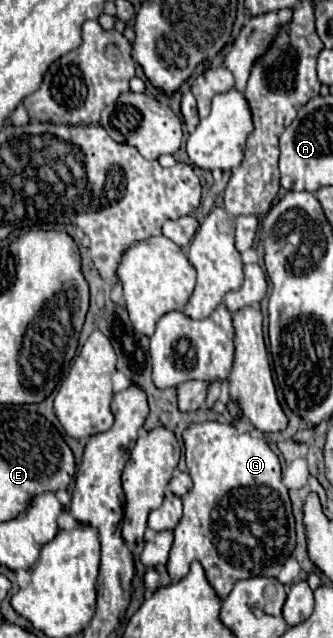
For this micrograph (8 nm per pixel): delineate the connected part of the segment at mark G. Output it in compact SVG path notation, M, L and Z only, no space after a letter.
M204 422L194 424L184 432L184 454L188 474L194 482L192 490L182 498L184 516L174 528L174 544L168 558L168 572L172 582L186 576L192 560L200 560L208 582L226 598L232 586L242 578L278 576L284 562L296 546L294 516L288 490L280 482L280 462L264 438L254 438L250 432L240 432L234 424Z

